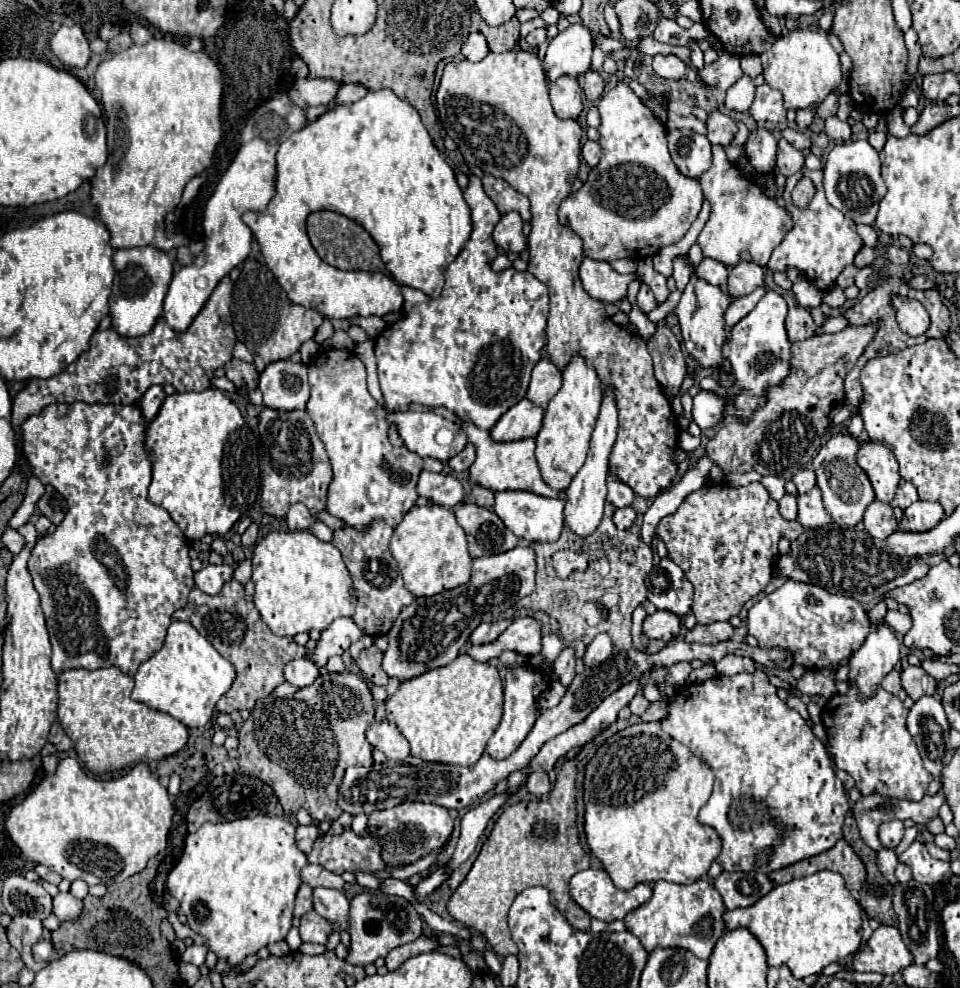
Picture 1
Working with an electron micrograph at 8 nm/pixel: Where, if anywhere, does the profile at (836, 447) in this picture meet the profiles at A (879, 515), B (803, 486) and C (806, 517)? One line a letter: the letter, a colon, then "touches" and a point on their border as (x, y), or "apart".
A: touches (866, 509)
B: touches (815, 476)
C: touches (824, 504)

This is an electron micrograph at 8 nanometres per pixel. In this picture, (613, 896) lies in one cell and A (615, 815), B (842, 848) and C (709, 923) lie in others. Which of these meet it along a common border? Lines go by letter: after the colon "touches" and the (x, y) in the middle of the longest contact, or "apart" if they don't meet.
A: touches (616, 886)
B: apart
C: touches (641, 904)

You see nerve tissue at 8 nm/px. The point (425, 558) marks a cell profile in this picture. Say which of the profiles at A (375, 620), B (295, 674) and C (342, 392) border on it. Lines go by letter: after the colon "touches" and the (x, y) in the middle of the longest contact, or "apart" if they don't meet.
A: touches (398, 565)
B: apart
C: touches (402, 516)

